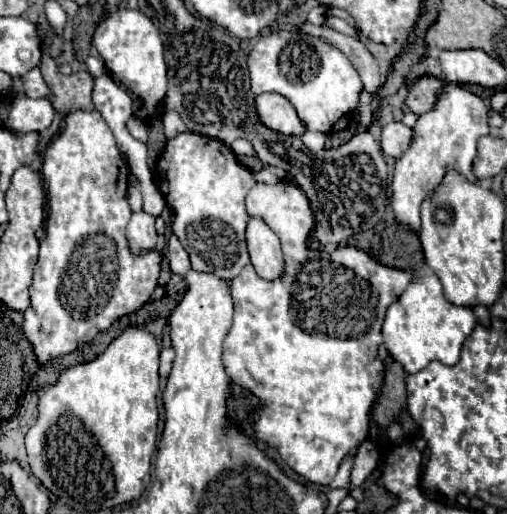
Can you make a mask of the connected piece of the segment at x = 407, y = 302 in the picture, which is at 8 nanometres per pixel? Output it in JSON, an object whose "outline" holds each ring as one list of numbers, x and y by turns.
{"outline":[[435,275,415,277,407,291,387,309,383,323,383,343,389,355,403,365,407,373,419,373,431,361,455,365,461,355,463,341,477,325,477,317,469,307,457,307,443,295,441,281]]}

